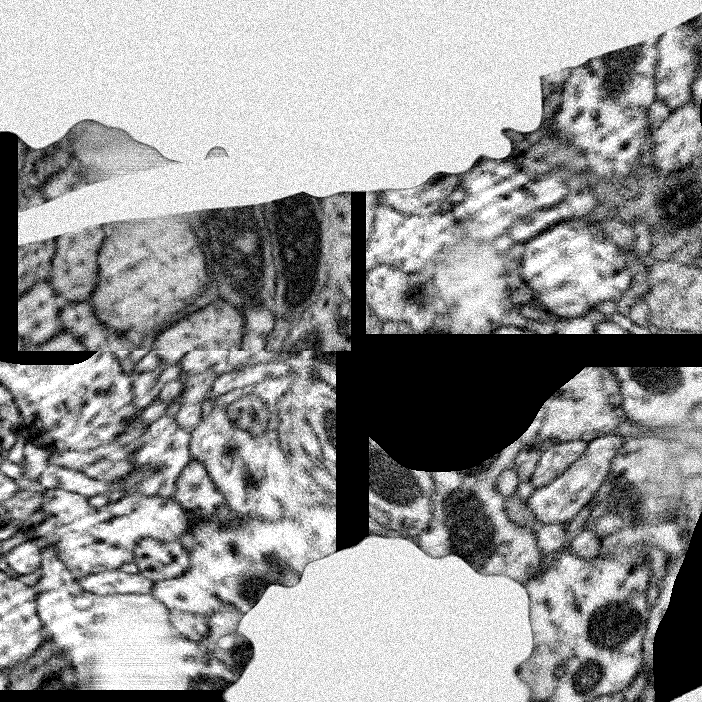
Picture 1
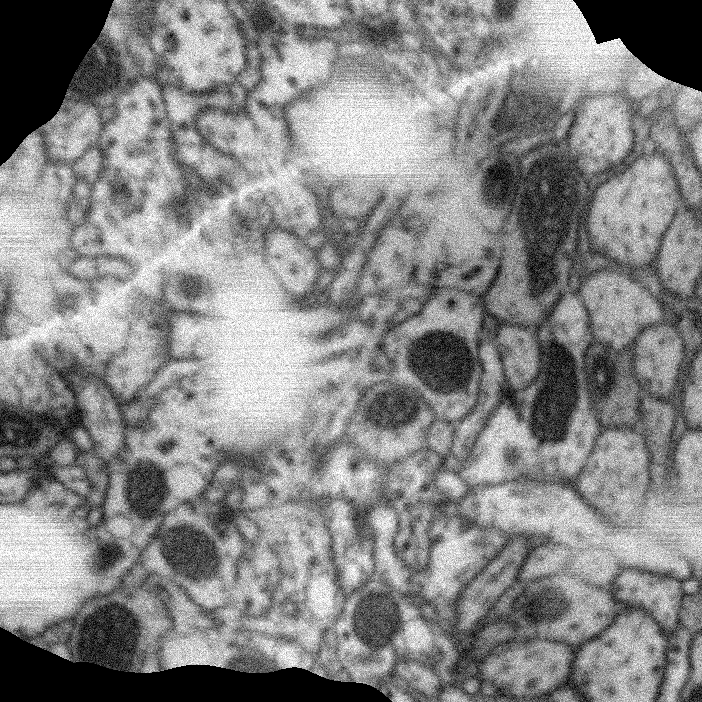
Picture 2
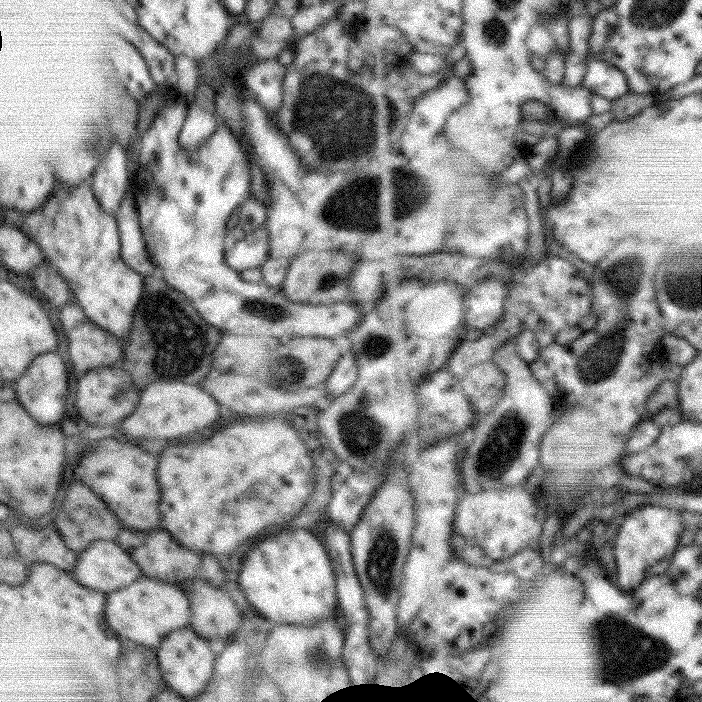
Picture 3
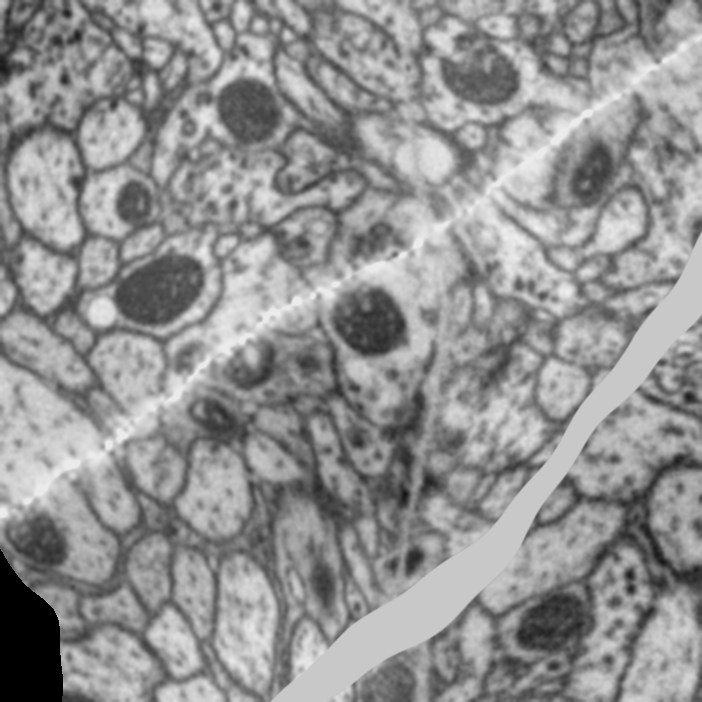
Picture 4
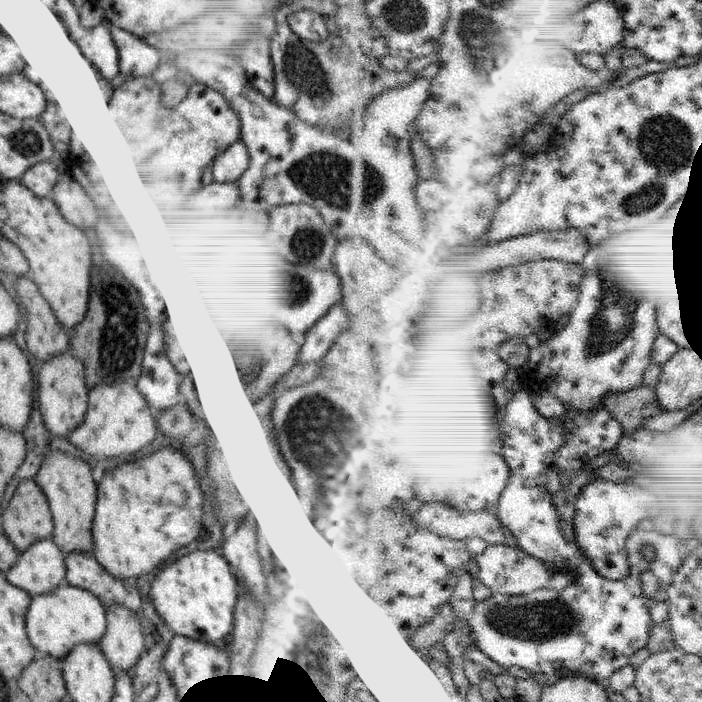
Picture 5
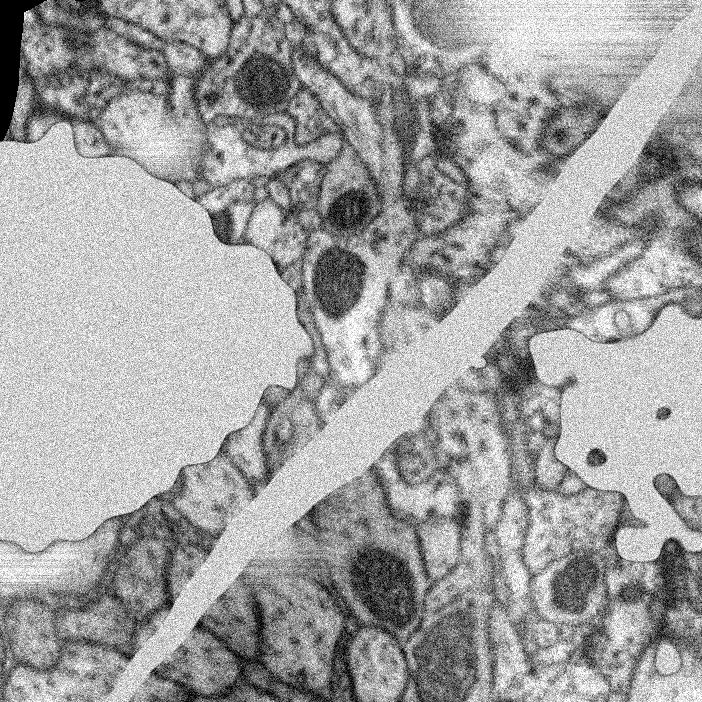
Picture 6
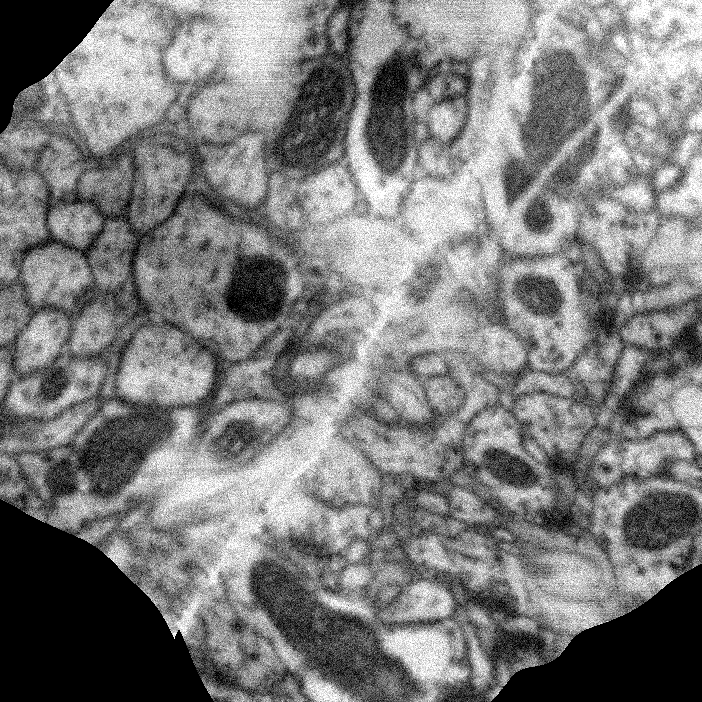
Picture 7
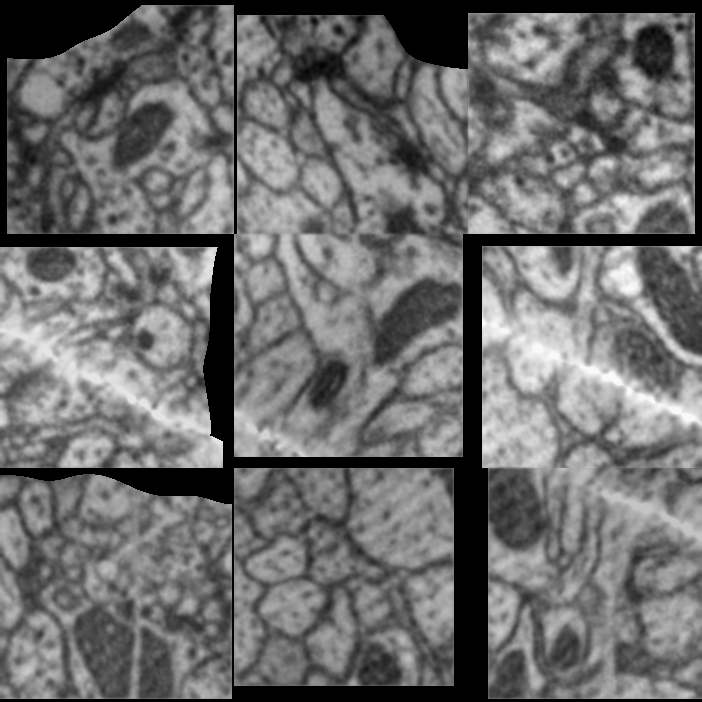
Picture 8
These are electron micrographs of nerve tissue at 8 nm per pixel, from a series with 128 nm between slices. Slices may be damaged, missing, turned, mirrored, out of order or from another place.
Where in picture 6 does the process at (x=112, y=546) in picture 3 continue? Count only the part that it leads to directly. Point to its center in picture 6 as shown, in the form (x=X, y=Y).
(x=198, y=661)

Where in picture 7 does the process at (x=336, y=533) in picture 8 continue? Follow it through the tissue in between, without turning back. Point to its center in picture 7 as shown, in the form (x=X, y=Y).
(x=110, y=258)

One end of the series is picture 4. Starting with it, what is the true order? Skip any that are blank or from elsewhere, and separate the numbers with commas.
4, 6, 2, 1, 5, 3, 7, 8

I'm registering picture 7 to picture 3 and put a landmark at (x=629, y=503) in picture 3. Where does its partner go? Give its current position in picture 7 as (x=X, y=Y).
(x=455, y=568)

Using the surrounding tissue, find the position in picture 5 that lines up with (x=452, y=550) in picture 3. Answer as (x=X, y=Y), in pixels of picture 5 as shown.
(x=403, y=512)

